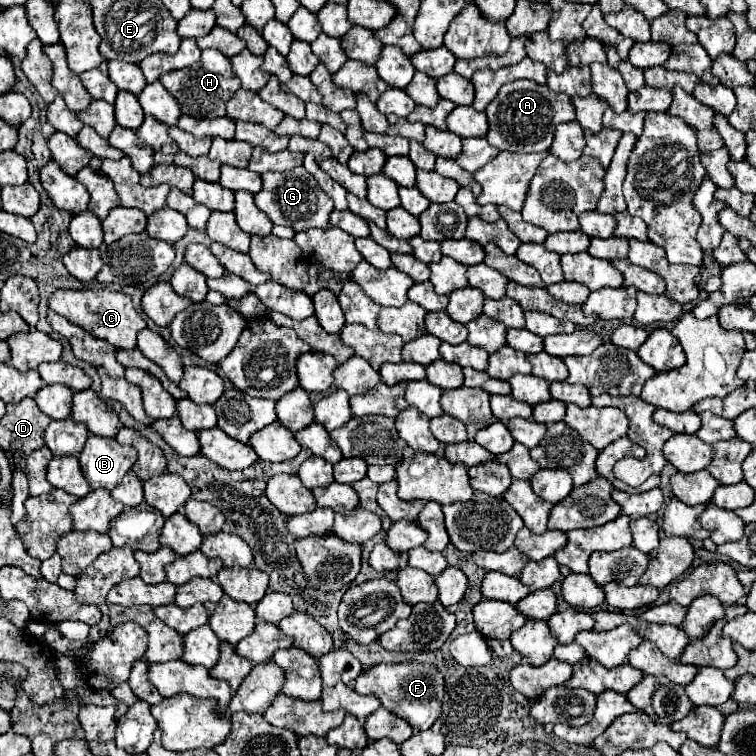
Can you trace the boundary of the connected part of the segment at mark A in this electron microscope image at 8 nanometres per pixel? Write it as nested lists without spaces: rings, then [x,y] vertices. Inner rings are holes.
[[[520,79],[500,87],[496,99],[486,107],[488,113],[488,133],[486,139],[490,145],[500,151],[516,153],[536,153],[548,151],[554,139],[554,131],[564,121],[574,121],[576,111],[572,109],[570,97],[548,89],[548,85],[536,85],[536,81]]]

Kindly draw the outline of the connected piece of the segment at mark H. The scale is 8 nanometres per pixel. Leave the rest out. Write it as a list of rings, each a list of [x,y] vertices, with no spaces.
[[[216,49],[202,51],[202,57],[196,65],[188,69],[164,73],[160,81],[180,103],[182,115],[192,115],[196,119],[214,119],[214,117],[226,115],[226,103],[240,87],[240,79],[234,75],[230,59]]]

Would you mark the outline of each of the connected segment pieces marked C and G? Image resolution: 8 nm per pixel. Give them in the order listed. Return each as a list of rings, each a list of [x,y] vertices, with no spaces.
[[[58,289],[48,297],[48,307],[68,321],[80,325],[88,333],[92,333],[98,339],[106,339],[116,349],[134,349],[136,347],[136,335],[146,327],[146,321],[140,317],[140,313],[134,309],[132,299],[124,293],[104,289]]]
[[[296,167],[288,173],[276,173],[268,171],[262,175],[262,191],[254,195],[256,205],[270,217],[274,225],[284,225],[294,231],[306,231],[306,229],[326,229],[328,217],[334,209],[334,201],[320,189],[318,181],[304,169]]]

